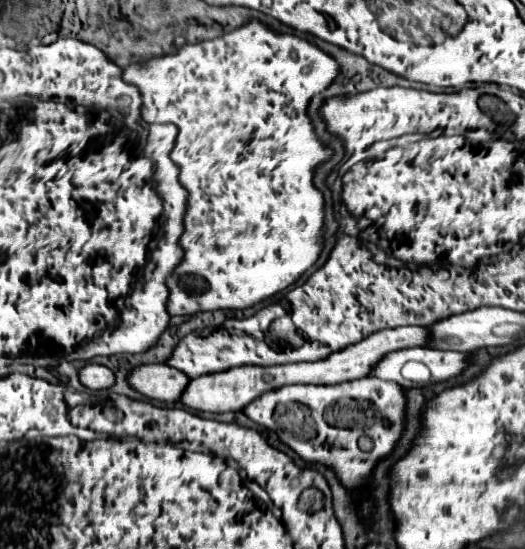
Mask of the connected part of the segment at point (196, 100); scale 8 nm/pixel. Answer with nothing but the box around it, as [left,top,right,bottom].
[121,18,339,316]

